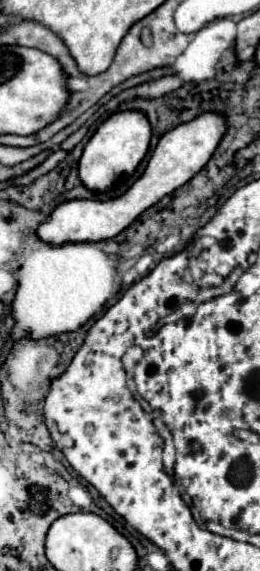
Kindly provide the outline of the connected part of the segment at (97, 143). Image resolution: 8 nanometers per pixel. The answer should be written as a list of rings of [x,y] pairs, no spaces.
[[[125,110],[111,114],[105,122],[99,124],[99,128],[95,130],[95,134],[91,136],[81,154],[79,160],[81,182],[89,190],[105,192],[121,174],[131,176],[149,150],[149,138],[151,138],[151,124],[141,110]]]

